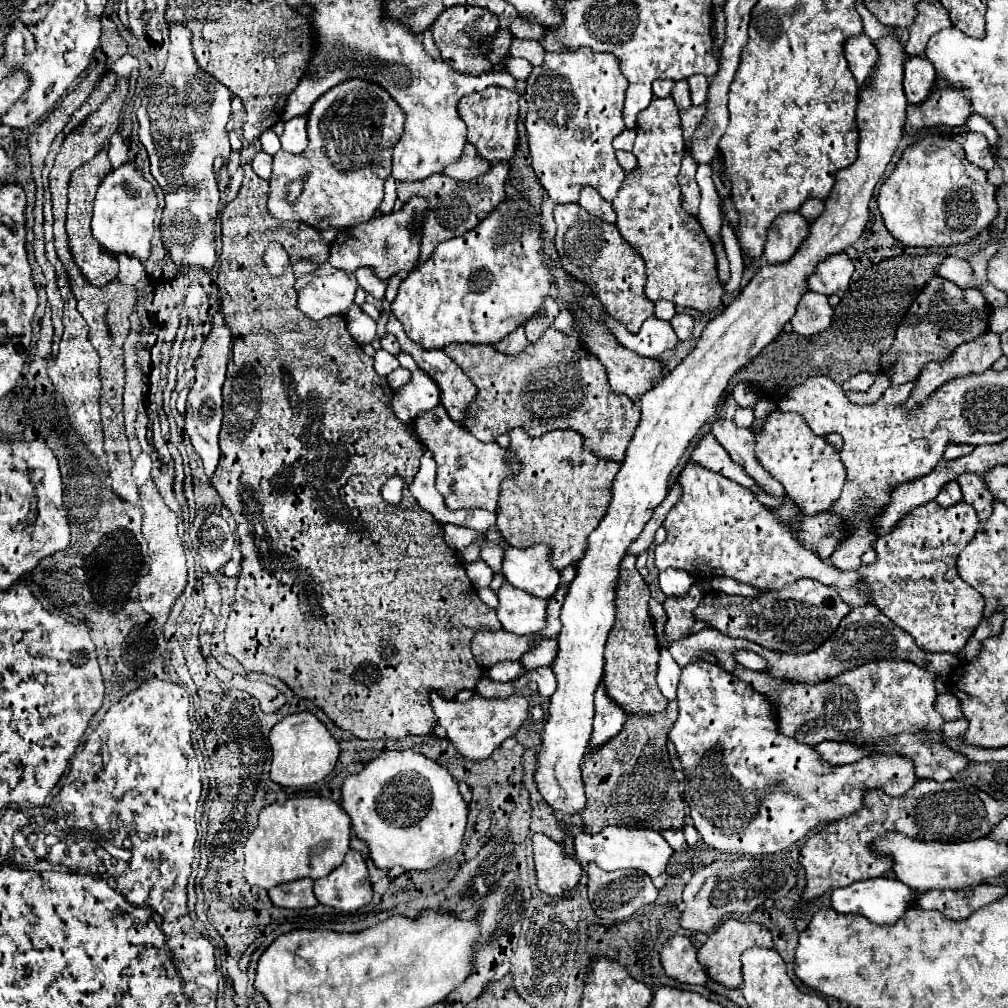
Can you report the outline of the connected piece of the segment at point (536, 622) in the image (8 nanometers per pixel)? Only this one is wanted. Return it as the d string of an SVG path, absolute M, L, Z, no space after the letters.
M503 582L497 596L497 618L507 632L517 636L533 636L545 628L547 600L535 598L509 582Z

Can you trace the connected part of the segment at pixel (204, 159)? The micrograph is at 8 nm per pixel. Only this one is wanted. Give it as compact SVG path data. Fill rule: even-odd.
M179 22L169 24L169 56L163 74L147 88L141 108L137 110L139 120L139 142L145 146L151 162L151 174L157 182L203 182L203 196L219 198L213 160L223 152L229 152L229 138L225 134L225 124L231 116L231 92L219 80L211 78L199 68L191 50L191 30Z

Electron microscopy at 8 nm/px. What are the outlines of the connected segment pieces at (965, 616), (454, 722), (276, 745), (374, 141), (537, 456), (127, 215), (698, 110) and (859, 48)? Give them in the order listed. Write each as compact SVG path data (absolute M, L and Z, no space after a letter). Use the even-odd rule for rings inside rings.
M935 500L927 502L927 506L913 510L903 520L903 526L899 526L899 530L893 530L891 534L879 538L873 546L877 552L877 560L873 564L863 564L859 568L859 582L867 586L869 600L865 600L857 588L839 590L841 600L847 602L851 608L861 608L867 604L877 606L899 628L909 632L923 650L951 652L951 654L961 652L971 636L971 630L975 630L975 626L983 618L983 596L979 596L977 590L971 588L957 574L957 556L973 540L977 526L979 526L977 514L965 502L957 502L949 508L941 508Z
M435 692L431 694L431 706L437 714L439 726L445 730L449 742L457 748L457 752L469 760L485 760L491 756L495 748L501 746L503 740L515 736L523 720L527 718L529 704L527 698L523 696L509 696L505 700L485 700L477 694L473 694L471 700L467 702L457 702L457 700L443 700Z
M299 712L285 716L269 732L269 744L273 752L271 780L281 786L309 786L323 780L337 764L339 744L329 734L323 722L319 722L311 712Z
M347 80L331 88L315 102L315 106L309 112L309 146L305 148L305 152L297 156L281 156L281 152L277 152L273 156L273 174L269 182L271 190L267 202L269 214L279 222L305 222L307 226L317 230L325 230L329 226L345 230L369 220L369 216L375 214L383 202L383 184L385 178L391 174L391 150L403 134L403 124L405 112L379 86L365 80ZM303 176L307 176L307 180L301 198L295 204L287 204L285 186Z
M515 430L511 432L511 450L523 464L521 476L509 478L501 486L501 498L497 508L497 528L503 538L515 548L529 548L533 544L553 546L553 566L563 570L565 566L577 562L587 550L587 538L595 526L603 520L607 506L611 502L611 482L619 472L619 462L601 460L589 448L583 446L583 436L575 430L553 430L539 438L529 438L527 434Z
M133 162L123 164L113 170L99 186L93 206L93 236L95 240L113 256L127 254L141 262L145 262L151 254L151 240L155 232L155 212L157 212L157 196L153 184L139 176Z
M703 104L701 106L691 106L689 110L681 110L679 116L681 116L683 134L685 134L685 140L687 140L687 138L691 138L695 126L699 126L699 118L703 118Z
M859 34L855 38L847 38L843 52L849 62L849 70L857 78L857 84L861 86L871 76L871 70L875 68L875 62L879 56L873 42L869 40L867 34Z

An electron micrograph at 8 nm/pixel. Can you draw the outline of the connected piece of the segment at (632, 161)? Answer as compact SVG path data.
M617 150L617 162L619 162L619 166L621 166L625 172L631 172L631 170L637 168L637 158L633 156L633 152Z

